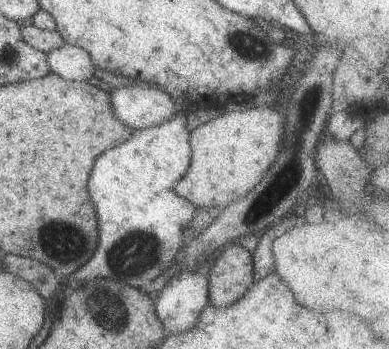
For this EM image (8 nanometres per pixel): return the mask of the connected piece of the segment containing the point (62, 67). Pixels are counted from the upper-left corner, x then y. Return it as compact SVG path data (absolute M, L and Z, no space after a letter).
M65 43L46 53L49 72L65 78L66 81L87 82L93 75L94 64L82 49Z

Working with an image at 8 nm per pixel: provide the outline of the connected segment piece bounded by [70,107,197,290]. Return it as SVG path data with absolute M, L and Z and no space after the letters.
M177 108L171 119L157 125L156 127L147 127L144 129L133 130L132 135L127 139L127 142L123 142L121 146L113 148L113 150L107 150L103 152L95 162L93 162L93 168L91 168L91 174L89 174L89 180L87 180L87 190L89 190L89 196L93 200L93 206L95 206L95 214L97 214L97 246L91 255L91 258L81 265L77 270L74 270L70 276L70 283L80 283L91 279L109 279L114 280L129 286L132 286L135 290L144 284L150 283L154 278L157 278L162 272L165 272L174 262L176 262L179 256L179 250L185 238L183 232L187 230L191 225L197 224L192 221L193 213L196 210L196 206L191 204L188 200L181 198L175 194L173 190L174 184L186 173L187 167L191 162L191 149L188 143L190 130L186 127L186 108Z

